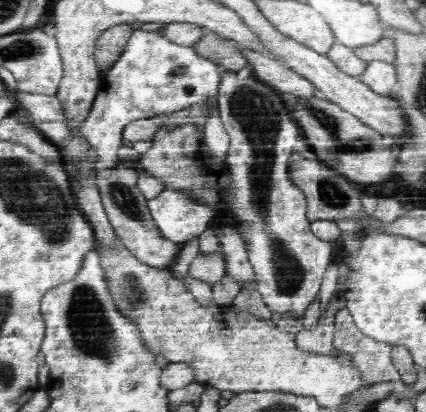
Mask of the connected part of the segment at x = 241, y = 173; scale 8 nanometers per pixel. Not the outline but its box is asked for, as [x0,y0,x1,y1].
[217,69,338,321]

